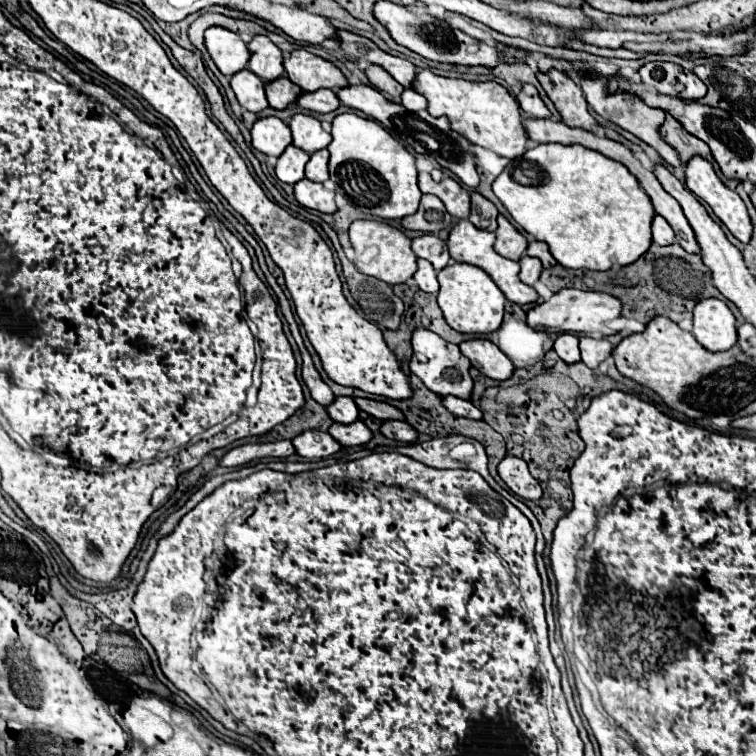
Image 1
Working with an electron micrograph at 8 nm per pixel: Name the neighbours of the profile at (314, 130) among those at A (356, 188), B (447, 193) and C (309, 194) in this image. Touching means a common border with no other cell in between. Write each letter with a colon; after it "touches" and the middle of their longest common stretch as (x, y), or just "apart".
A: touches (330, 139)
B: apart
C: apart

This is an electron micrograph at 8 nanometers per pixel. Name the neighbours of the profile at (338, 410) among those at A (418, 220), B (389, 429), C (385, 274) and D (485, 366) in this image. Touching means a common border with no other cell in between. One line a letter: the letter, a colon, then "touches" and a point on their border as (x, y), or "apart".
A: apart
B: apart
C: apart
D: apart

